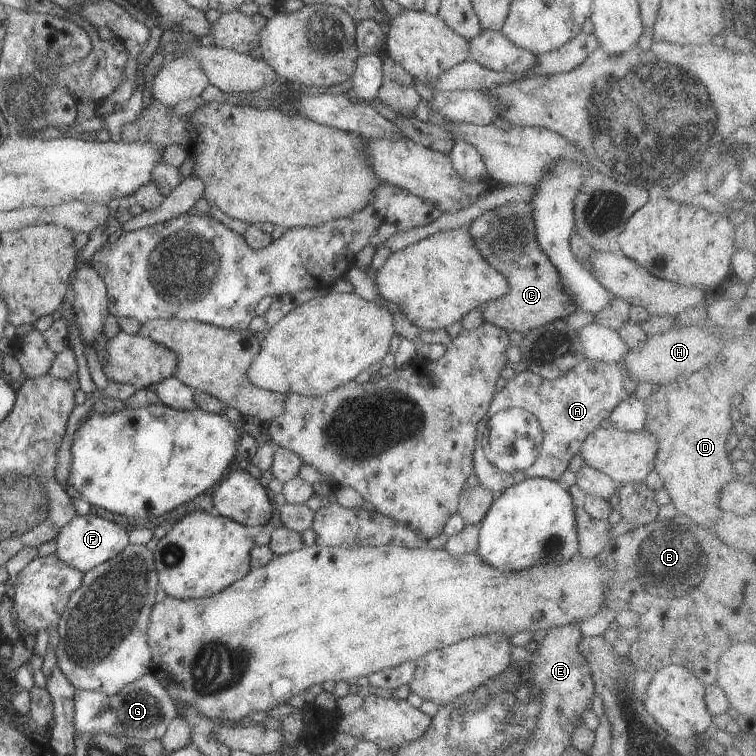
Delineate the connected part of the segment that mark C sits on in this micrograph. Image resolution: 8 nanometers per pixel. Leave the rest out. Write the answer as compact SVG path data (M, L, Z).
M509 202L489 210L469 224L469 233L482 258L506 277L510 290L496 300L480 307L484 322L507 331L526 334L553 320L566 318L576 312L576 304L560 284L558 270L540 248L532 218L532 204Z

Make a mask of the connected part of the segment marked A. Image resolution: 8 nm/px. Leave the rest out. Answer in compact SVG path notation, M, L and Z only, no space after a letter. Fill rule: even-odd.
M586 358L579 362L566 376L556 380L542 378L530 371L516 373L516 376L507 380L506 386L497 392L488 407L485 420L494 416L498 411L512 407L521 408L538 418L543 428L543 441L538 458L524 470L504 472L498 470L486 458L483 438L478 434L475 442L473 469L478 480L486 490L490 490L494 499L498 498L506 488L514 486L526 478L546 478L560 481L560 476L568 468L572 456L576 456L584 444L584 440L600 427L600 422L608 419L610 412L618 403L634 395L638 387L638 380L628 376L623 363L604 364L592 362Z

